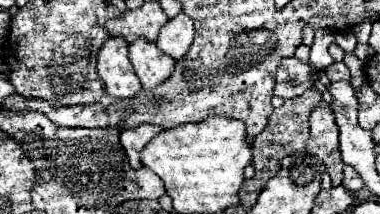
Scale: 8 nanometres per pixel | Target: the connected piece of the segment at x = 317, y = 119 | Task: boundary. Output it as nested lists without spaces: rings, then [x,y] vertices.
[[[323,100],[313,106],[309,124],[311,136],[307,140],[307,152],[327,166],[333,186],[341,185],[343,162],[339,158],[339,130],[335,130],[335,114],[331,114],[331,106]]]

